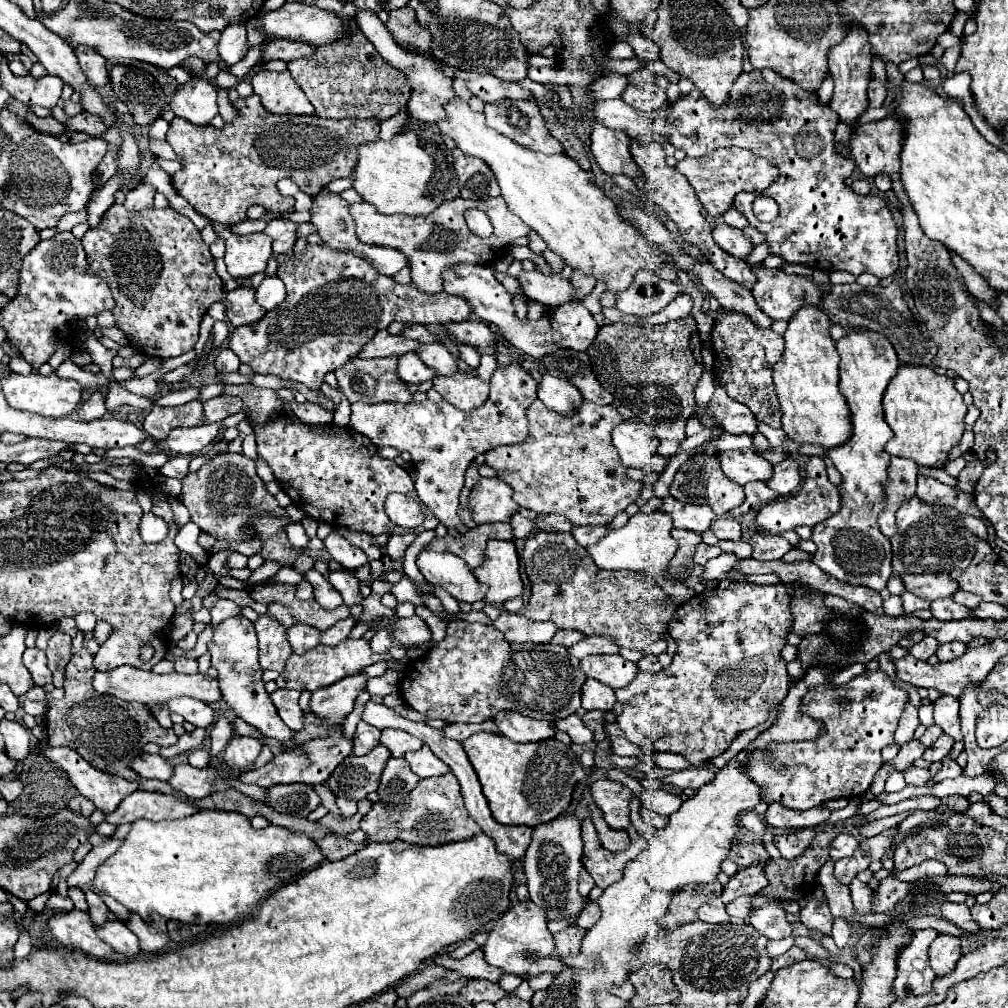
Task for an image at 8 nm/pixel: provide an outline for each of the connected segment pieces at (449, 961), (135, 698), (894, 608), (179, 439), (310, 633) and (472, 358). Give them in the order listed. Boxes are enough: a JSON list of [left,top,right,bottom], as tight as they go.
[[431,948,505,982],[93,666,221,704],[883,596,905,616],[165,422,221,454],[287,624,319,654],[459,344,481,366]]

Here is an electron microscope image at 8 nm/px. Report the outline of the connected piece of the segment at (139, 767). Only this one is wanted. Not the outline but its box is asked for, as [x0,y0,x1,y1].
[131,752,171,780]

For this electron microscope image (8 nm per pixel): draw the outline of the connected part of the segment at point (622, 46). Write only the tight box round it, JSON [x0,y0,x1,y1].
[609,42,635,58]

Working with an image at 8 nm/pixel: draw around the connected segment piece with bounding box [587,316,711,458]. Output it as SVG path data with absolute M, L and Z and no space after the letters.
M691 316L653 328L617 322L603 326L587 350L599 384L655 432L661 442L659 452L667 458L671 458L683 442L685 424L697 406L693 390L703 372L699 336L702 342L711 345L710 335L699 334Z

